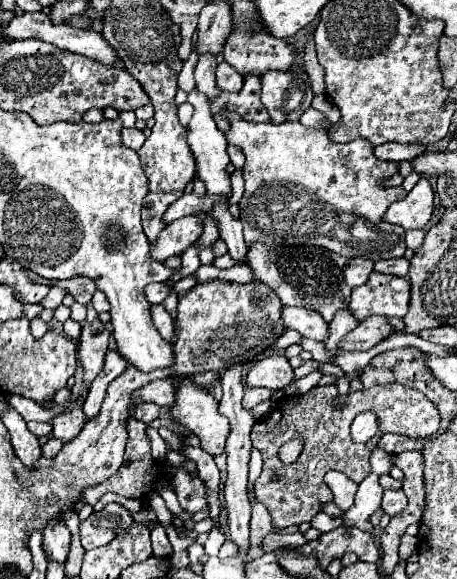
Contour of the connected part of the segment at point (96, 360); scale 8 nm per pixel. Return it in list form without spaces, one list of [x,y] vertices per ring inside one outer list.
[[[88,304],[88,316],[86,322],[82,324],[82,334],[78,344],[78,358],[84,370],[86,388],[92,386],[94,378],[100,374],[104,366],[104,354],[108,350],[108,342],[110,342],[110,332],[100,322],[98,312],[92,308],[92,304]]]

